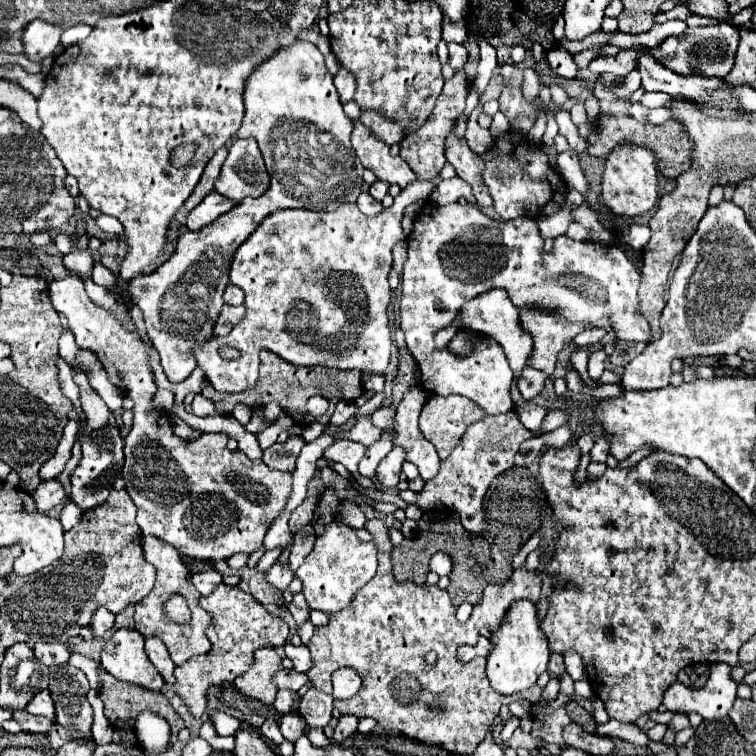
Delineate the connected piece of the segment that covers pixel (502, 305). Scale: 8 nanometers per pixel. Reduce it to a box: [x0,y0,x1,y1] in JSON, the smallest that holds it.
[435,290,533,370]

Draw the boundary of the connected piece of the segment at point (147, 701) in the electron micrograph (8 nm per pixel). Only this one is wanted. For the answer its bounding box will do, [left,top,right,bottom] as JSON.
[99,668,185,744]

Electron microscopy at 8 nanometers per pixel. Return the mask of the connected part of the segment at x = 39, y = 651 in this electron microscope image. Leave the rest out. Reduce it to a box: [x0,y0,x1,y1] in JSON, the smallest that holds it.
[33,642,71,666]

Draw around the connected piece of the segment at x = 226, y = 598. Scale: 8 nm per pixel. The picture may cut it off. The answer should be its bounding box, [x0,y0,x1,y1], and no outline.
[175,584,289,718]

